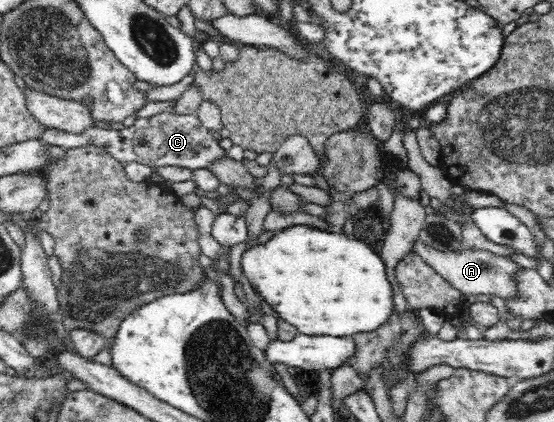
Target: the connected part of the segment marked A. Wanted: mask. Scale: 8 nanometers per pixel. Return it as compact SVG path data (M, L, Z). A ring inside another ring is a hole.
M420 238L415 240L413 252L427 264L429 264L443 279L453 288L460 290L462 294L489 294L497 295L501 299L512 299L518 295L514 283L517 272L523 272L523 268L513 263L507 256L501 257L488 250L462 250L461 252L439 252Z

